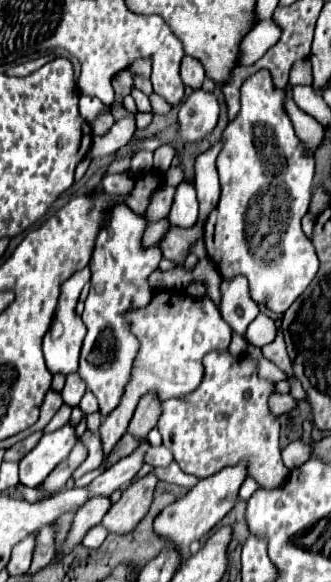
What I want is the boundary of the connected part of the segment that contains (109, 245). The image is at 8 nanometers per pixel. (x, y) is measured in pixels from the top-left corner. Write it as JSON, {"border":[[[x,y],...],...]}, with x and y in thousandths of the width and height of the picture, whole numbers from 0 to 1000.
{"border":[[[347,354],[341,364],[323,368],[317,388],[293,405],[287,433],[269,454],[281,478],[269,509],[254,519],[251,553],[263,560],[263,577],[245,598],[239,646],[299,687],[299,708],[311,715],[329,715],[329,708],[360,698],[396,649],[402,619],[420,605],[420,584],[390,570],[378,536],[438,529],[456,519],[462,502],[444,488],[444,474],[456,474],[492,443],[477,419],[444,430],[426,423],[438,388],[432,375],[402,368],[384,354]]]}

